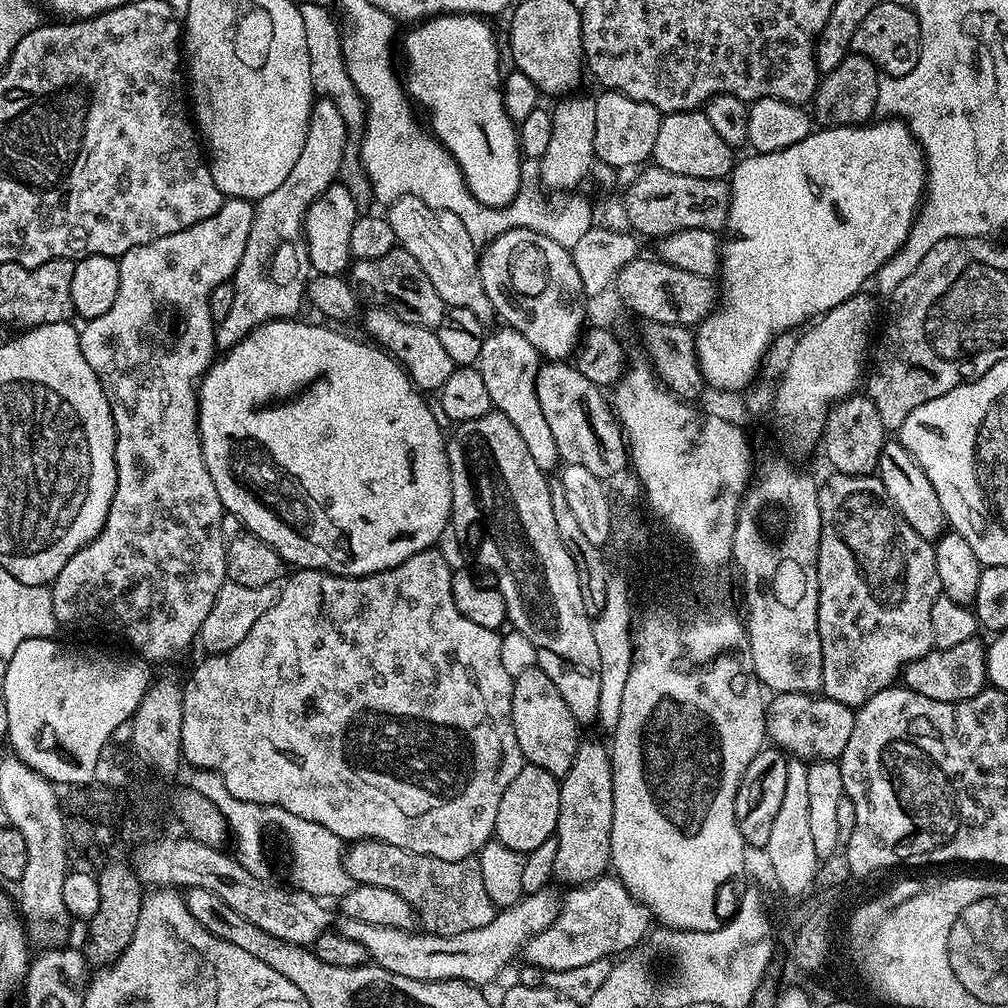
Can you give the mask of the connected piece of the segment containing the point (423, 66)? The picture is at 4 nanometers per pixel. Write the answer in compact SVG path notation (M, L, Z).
M481 15L429 16L427 20L413 23L404 36L402 83L409 97L428 111L427 127L462 170L470 194L474 194L480 204L505 208L520 192L522 153L517 121L510 118L504 105L496 32L488 24L491 23Z

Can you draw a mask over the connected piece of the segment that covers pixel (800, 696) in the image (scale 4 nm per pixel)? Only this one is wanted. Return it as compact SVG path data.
M778 692L767 701L767 739L775 747L805 762L813 760L839 761L850 733L854 731L856 712L842 702L834 702L823 694L806 692Z

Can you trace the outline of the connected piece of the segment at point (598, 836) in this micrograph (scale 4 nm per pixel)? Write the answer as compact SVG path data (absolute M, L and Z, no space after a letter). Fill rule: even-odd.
M585 739L576 747L574 762L560 780L560 813L555 835L558 842L558 854L554 858L553 877L557 881L565 880L568 886L579 886L589 884L592 880L597 880L598 877L605 875L612 863L610 830L613 822L614 794L612 793L612 758L609 745Z

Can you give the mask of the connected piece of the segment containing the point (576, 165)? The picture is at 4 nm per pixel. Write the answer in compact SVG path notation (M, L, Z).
M569 94L555 101L556 108L551 109L552 125L554 130L550 137L550 142L546 149L546 154L540 161L540 183L545 189L556 191L556 194L568 194L585 179L589 179L592 167L597 163L596 151L594 150L594 110L596 109L595 99L590 95Z

